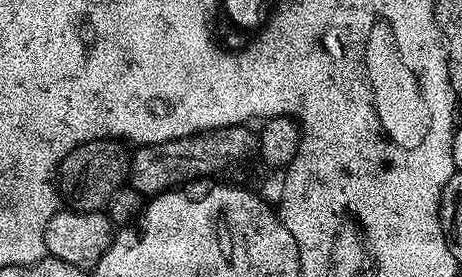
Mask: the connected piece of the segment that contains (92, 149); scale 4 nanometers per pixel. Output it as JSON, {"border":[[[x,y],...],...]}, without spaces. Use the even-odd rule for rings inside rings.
{"border":[[[90,141],[84,145],[79,145],[60,163],[57,170],[57,188],[62,204],[68,210],[76,213],[97,213],[106,206],[109,195],[117,191],[127,179],[127,162],[129,160],[128,150],[123,150],[124,146],[120,142],[109,141]]]}

